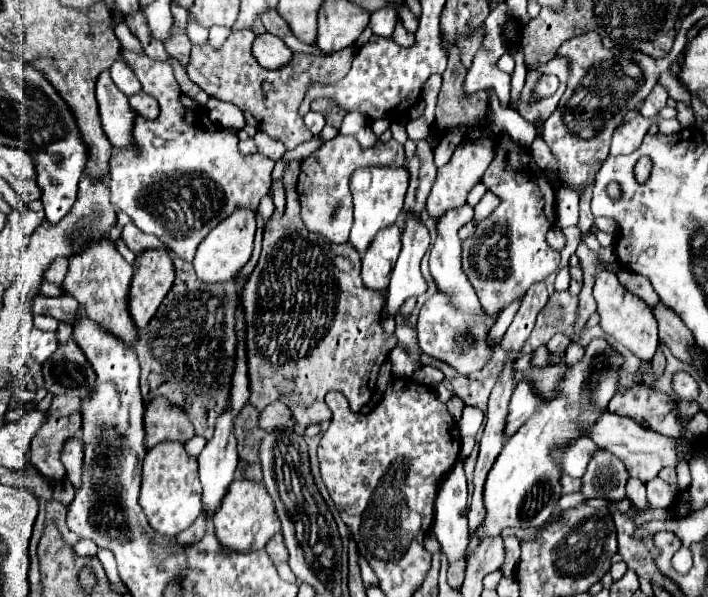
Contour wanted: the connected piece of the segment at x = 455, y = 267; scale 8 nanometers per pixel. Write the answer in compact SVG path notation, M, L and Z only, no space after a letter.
M462 206L462 208L454 208L450 212L446 212L440 220L438 220L438 238L434 242L432 248L432 256L430 256L430 274L438 286L438 292L448 294L448 300L452 302L452 306L456 306L456 310L460 312L468 312L468 314L476 314L482 316L484 308L480 306L480 300L476 298L476 290L472 290L472 284L468 282L468 276L464 274L460 262L460 238L458 238L458 228L464 226L466 222L470 222L474 218L474 208L472 206Z

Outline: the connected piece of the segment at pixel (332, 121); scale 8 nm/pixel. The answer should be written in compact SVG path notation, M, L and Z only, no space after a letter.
M314 100L314 102L312 102L312 110L314 110L314 112L322 112L324 118L326 118L326 124L334 126L336 130L340 128L344 114L342 114L330 100Z

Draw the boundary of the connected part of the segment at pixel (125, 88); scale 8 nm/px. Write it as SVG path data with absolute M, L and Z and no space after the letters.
M116 62L112 68L110 68L110 76L114 80L114 84L126 94L126 96L134 96L142 90L138 78L134 76L134 72L124 64L124 62Z

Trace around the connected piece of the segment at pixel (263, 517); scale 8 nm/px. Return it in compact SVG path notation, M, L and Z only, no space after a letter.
M236 480L228 488L228 496L224 498L224 504L216 510L214 518L216 538L218 542L232 550L232 552L248 552L248 550L262 550L268 540L280 532L280 520L276 518L276 508L272 506L270 494L264 490L262 484L250 482L250 480Z

